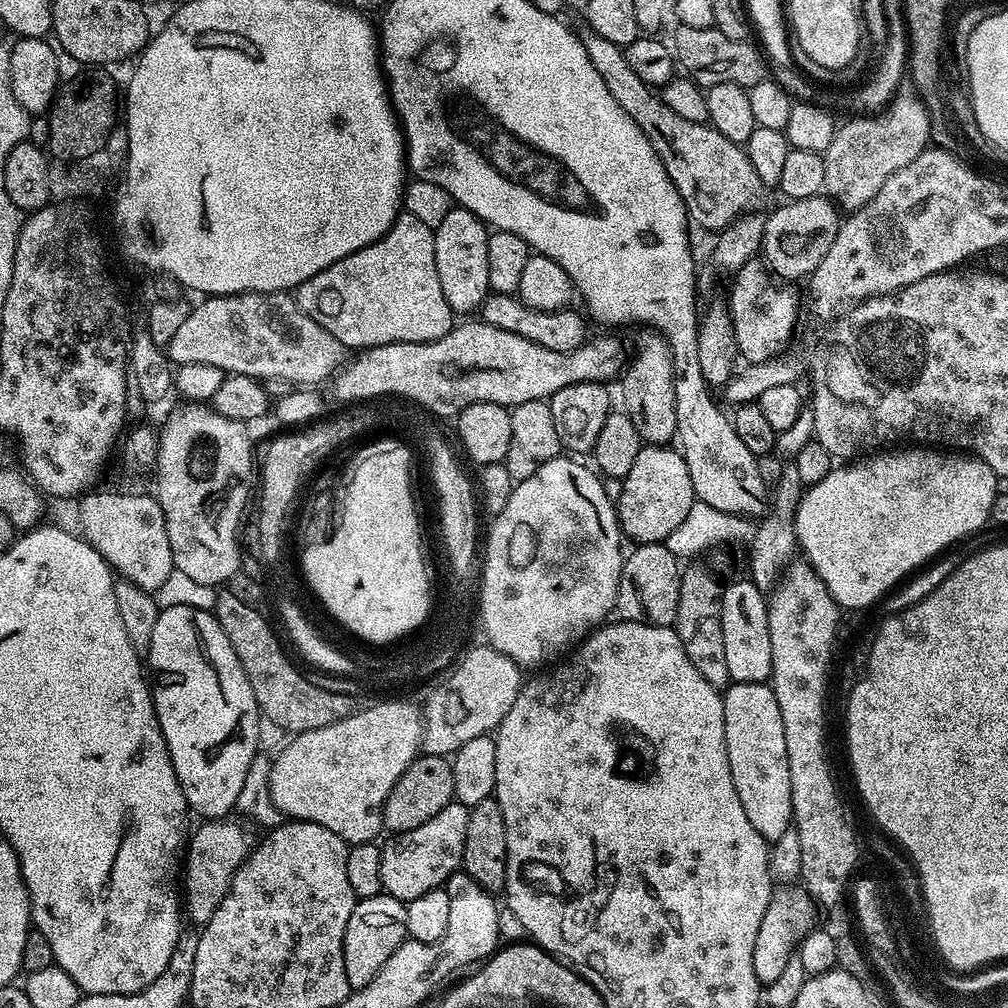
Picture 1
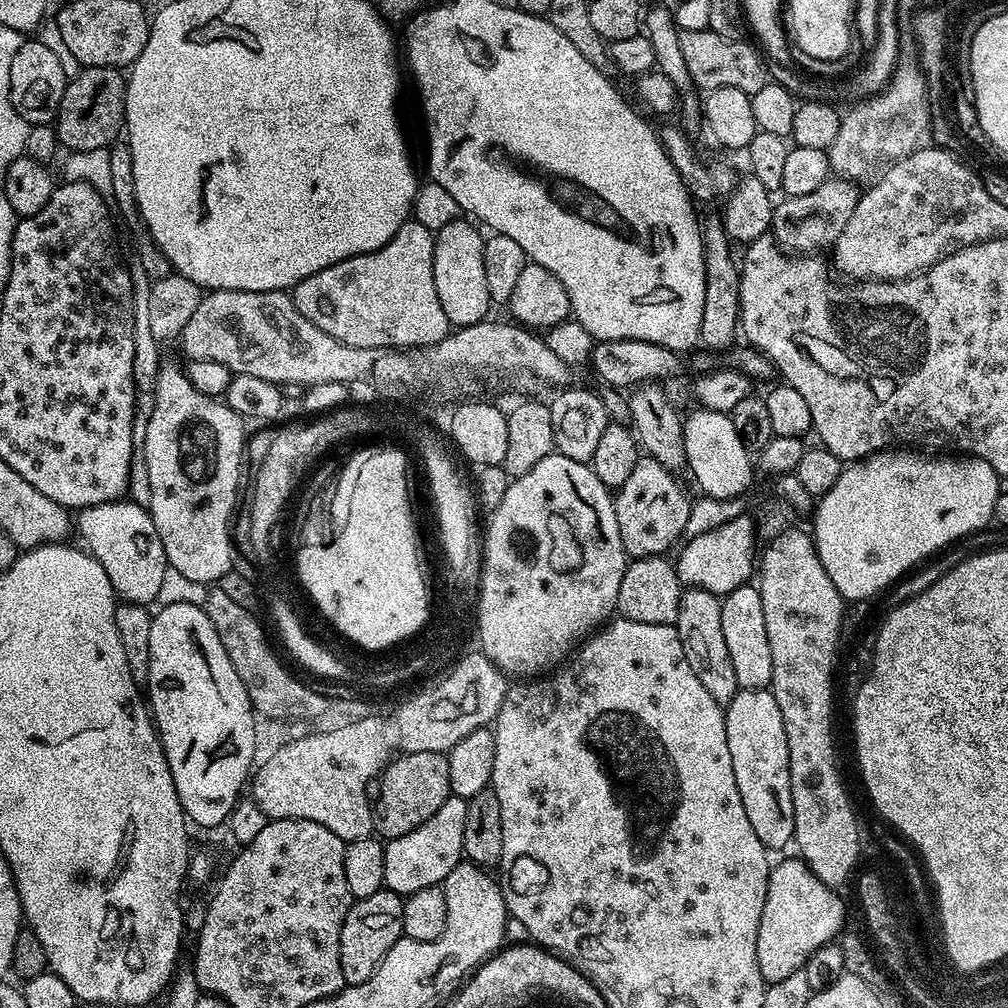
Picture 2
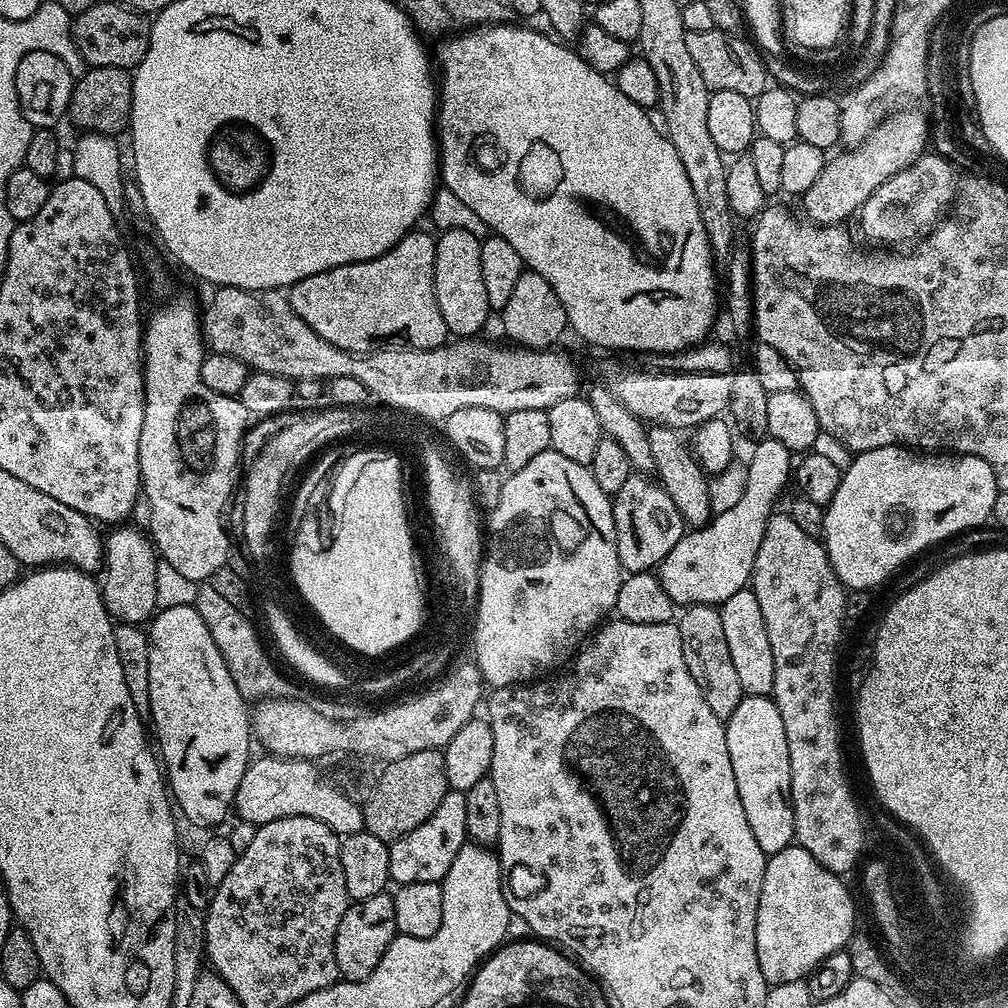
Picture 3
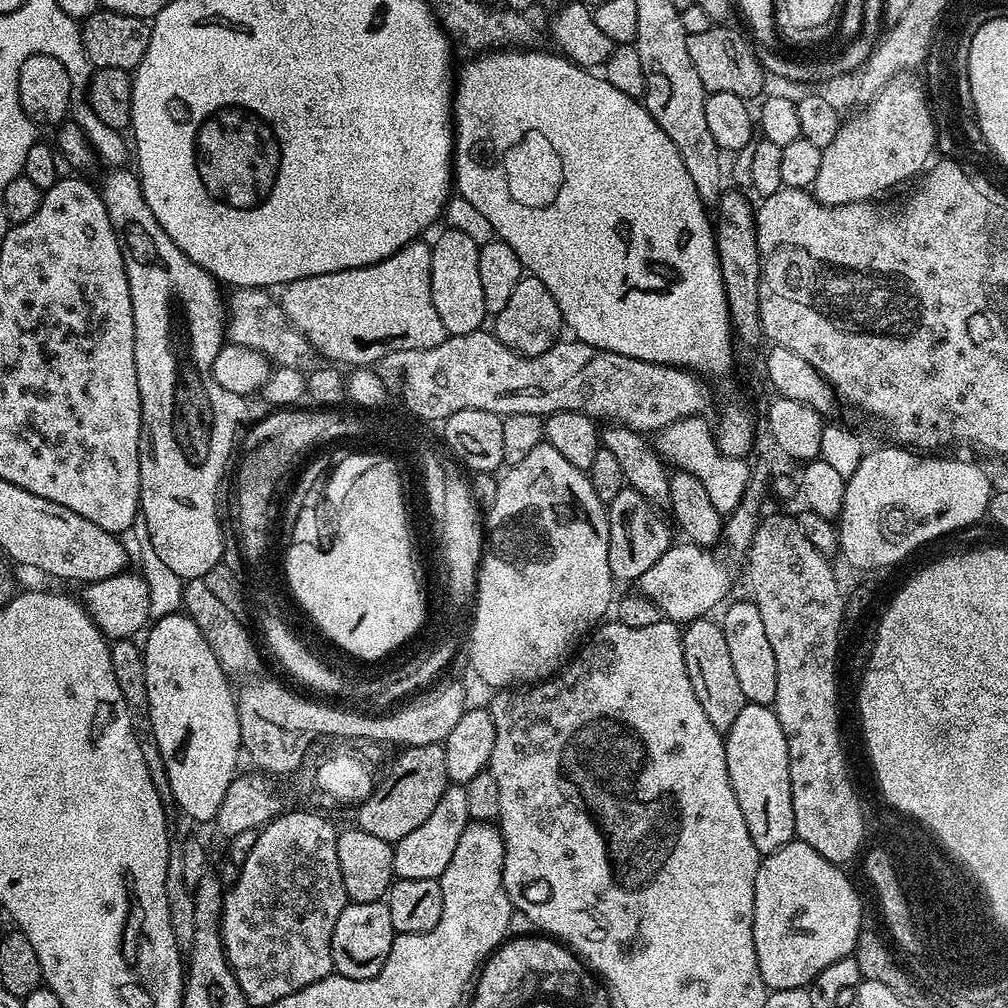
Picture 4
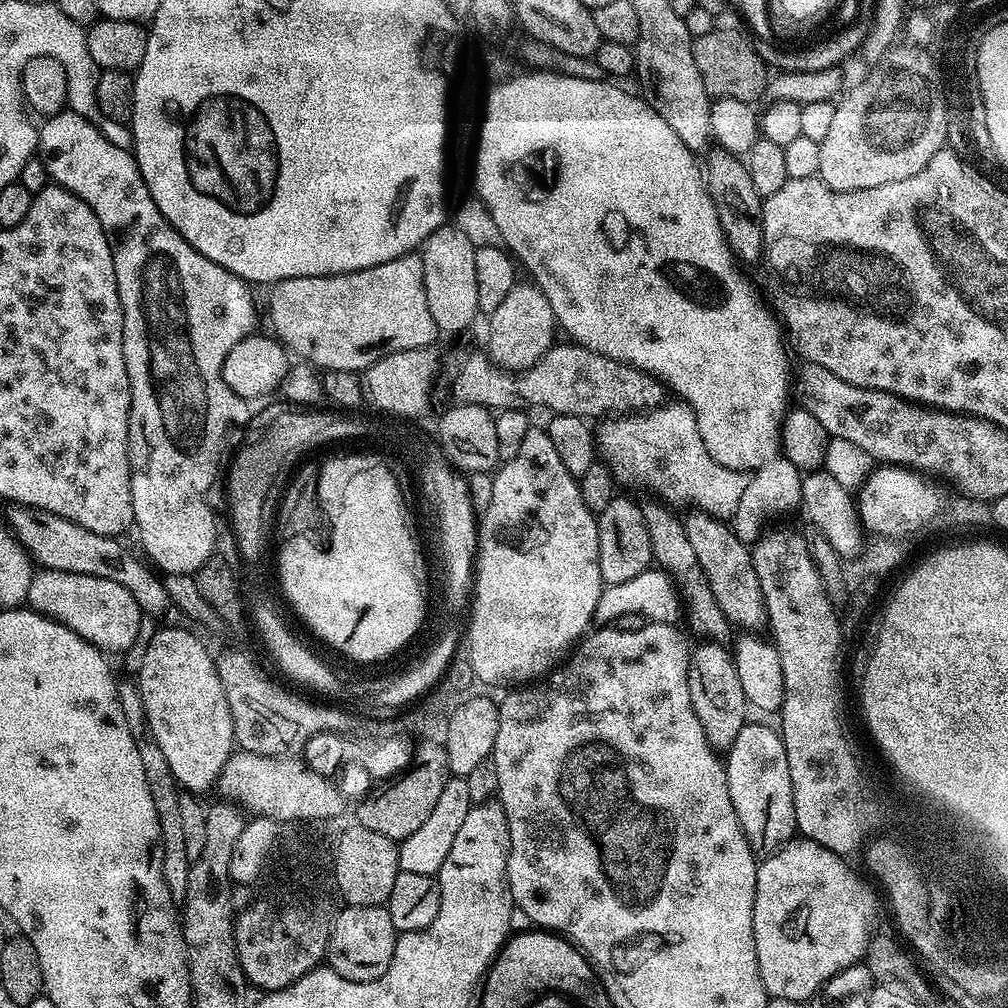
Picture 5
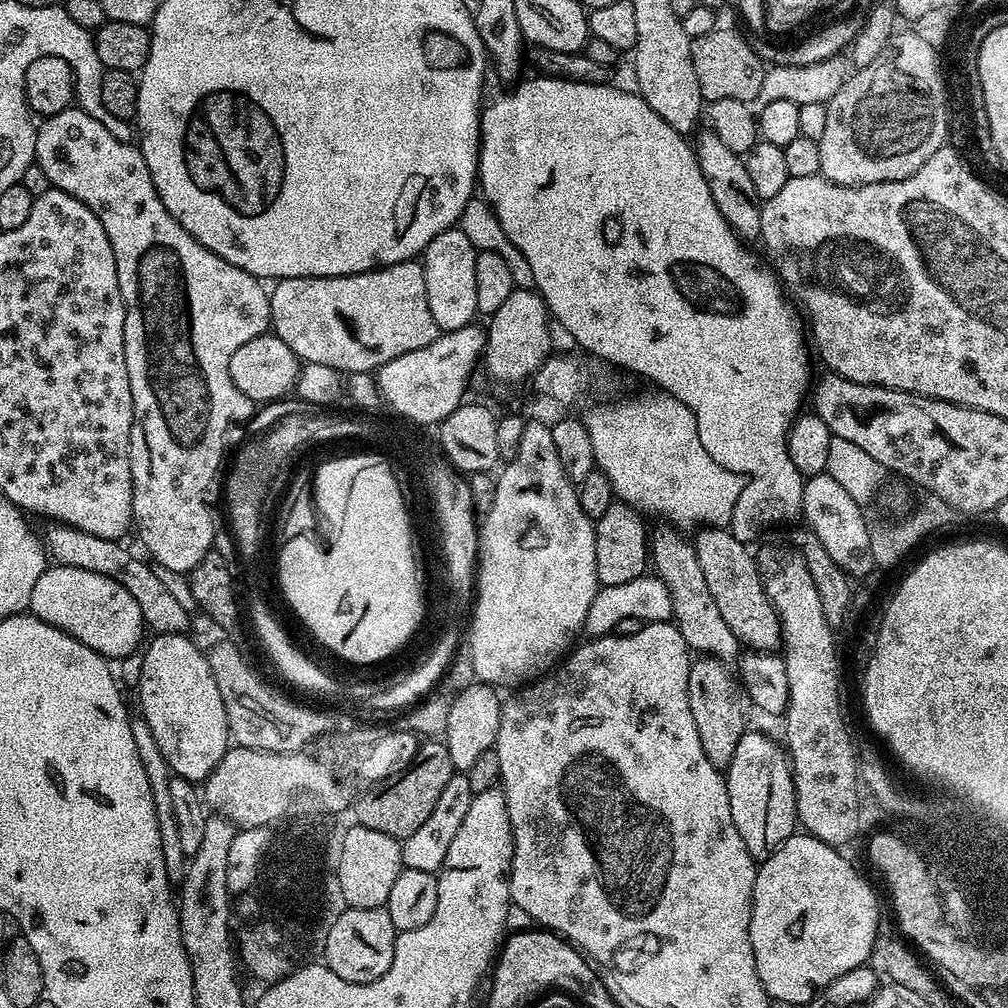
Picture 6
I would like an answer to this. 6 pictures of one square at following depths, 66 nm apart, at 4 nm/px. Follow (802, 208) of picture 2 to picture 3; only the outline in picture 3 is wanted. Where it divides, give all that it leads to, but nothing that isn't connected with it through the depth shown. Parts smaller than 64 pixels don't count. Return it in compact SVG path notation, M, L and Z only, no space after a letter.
M895 111L891 116L887 116L877 128L872 131L864 143L855 145L854 150L844 150L841 156L836 156L825 163L822 174L818 174L818 182L814 182L814 186L810 186L810 190L806 190L802 197L804 203L803 215L807 217L811 223L819 224L839 224L843 225L844 220L848 220L859 213L860 208L870 198L874 190L881 186L882 182L886 182L888 178L893 178L894 174L905 170L914 163L920 156L926 152L926 145L930 140L930 124L920 112L906 114L907 112Z

